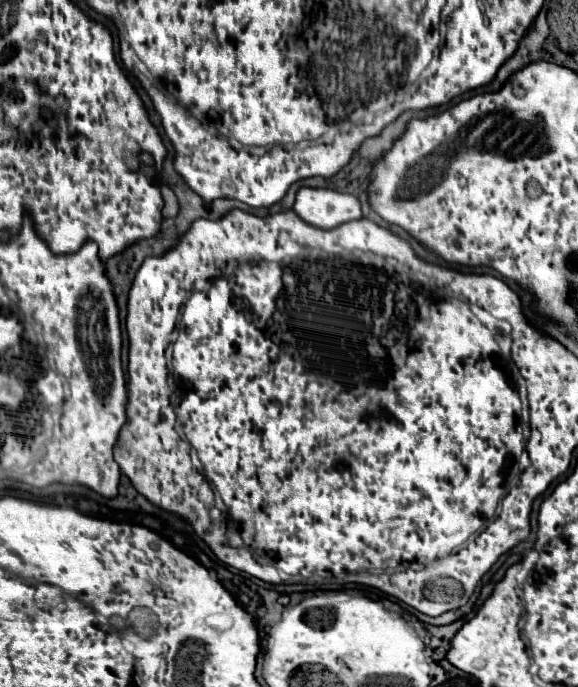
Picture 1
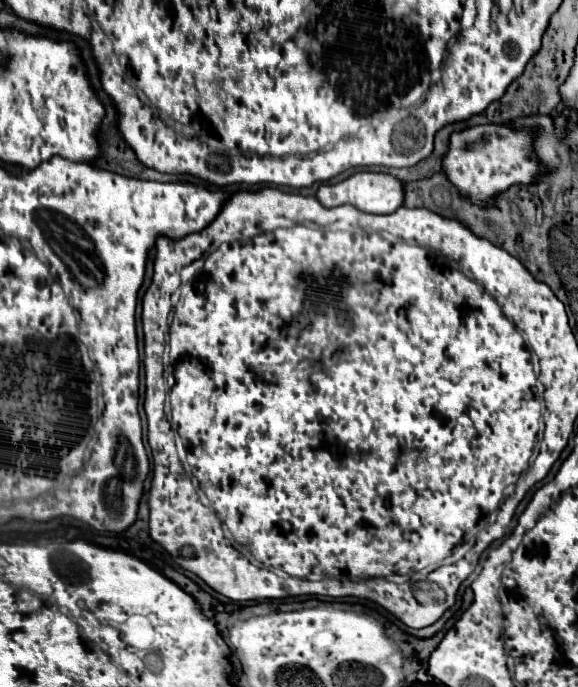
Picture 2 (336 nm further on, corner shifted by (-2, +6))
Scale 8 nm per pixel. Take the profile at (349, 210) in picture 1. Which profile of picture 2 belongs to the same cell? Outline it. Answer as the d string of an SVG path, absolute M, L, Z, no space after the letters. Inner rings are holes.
M356 172L338 184L322 184L316 192L316 198L324 208L350 204L350 206L356 206L358 210L370 212L370 214L392 214L398 206L402 206L402 198L404 198L402 186L404 184L400 180L396 180L394 176L388 176L388 174Z

